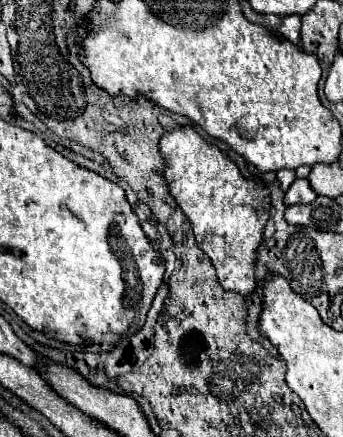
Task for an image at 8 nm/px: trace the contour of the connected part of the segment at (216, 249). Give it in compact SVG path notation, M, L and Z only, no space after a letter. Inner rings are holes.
M192 127L164 133L160 143L164 179L178 207L192 223L198 247L210 257L218 283L240 295L254 291L254 253L262 243L262 229L270 219L270 191L240 175L238 167L216 145L204 141Z

